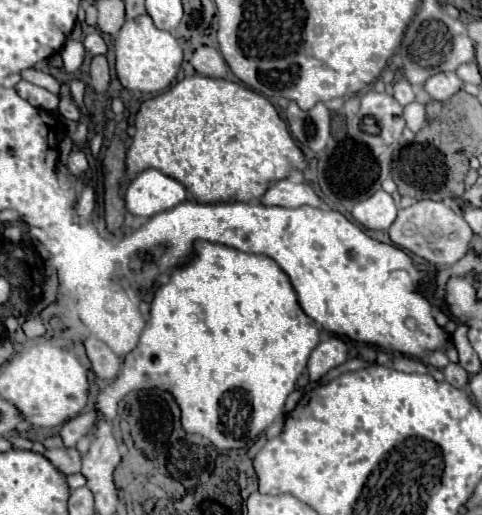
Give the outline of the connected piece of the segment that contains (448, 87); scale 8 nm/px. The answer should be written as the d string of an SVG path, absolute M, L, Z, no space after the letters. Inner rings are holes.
M438 72L424 82L424 90L434 100L448 100L460 88L462 88L462 80L456 76L456 72Z

